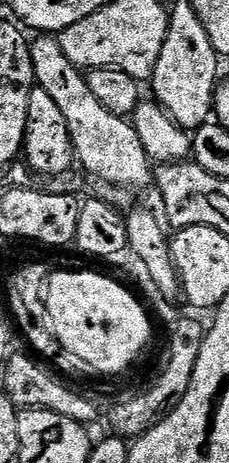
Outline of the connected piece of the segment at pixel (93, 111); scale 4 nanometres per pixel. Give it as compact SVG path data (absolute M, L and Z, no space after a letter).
M55 37L37 38L40 39L31 43L36 86L49 96L54 96L54 104L58 104L62 116L66 116L72 148L76 151L79 165L84 165L93 174L93 179L106 182L113 188L128 185L151 187L154 166L142 148L142 140L138 140L138 132L131 121L114 116L114 112L106 112L106 108L102 108L94 92L90 92L85 71L66 58Z

